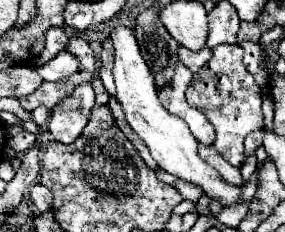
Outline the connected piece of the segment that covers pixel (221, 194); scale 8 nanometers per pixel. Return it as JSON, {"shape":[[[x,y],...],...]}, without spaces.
{"shape":[[[116,27],[110,33],[110,39],[112,39],[114,49],[116,49],[114,81],[116,81],[116,89],[118,89],[118,103],[124,109],[128,125],[146,143],[154,161],[158,163],[158,167],[164,169],[166,173],[178,177],[178,179],[184,179],[188,183],[198,185],[204,195],[208,195],[212,201],[218,201],[222,207],[230,207],[230,205],[240,203],[242,201],[242,189],[236,189],[236,185],[230,185],[226,179],[220,177],[220,173],[214,167],[210,167],[206,161],[200,159],[198,141],[190,133],[188,125],[184,121],[180,121],[178,117],[170,115],[162,107],[158,93],[156,93],[154,77],[152,77],[148,65],[144,63],[144,59],[140,57],[140,49],[138,49],[138,43],[136,43],[134,31],[130,27]]]}

